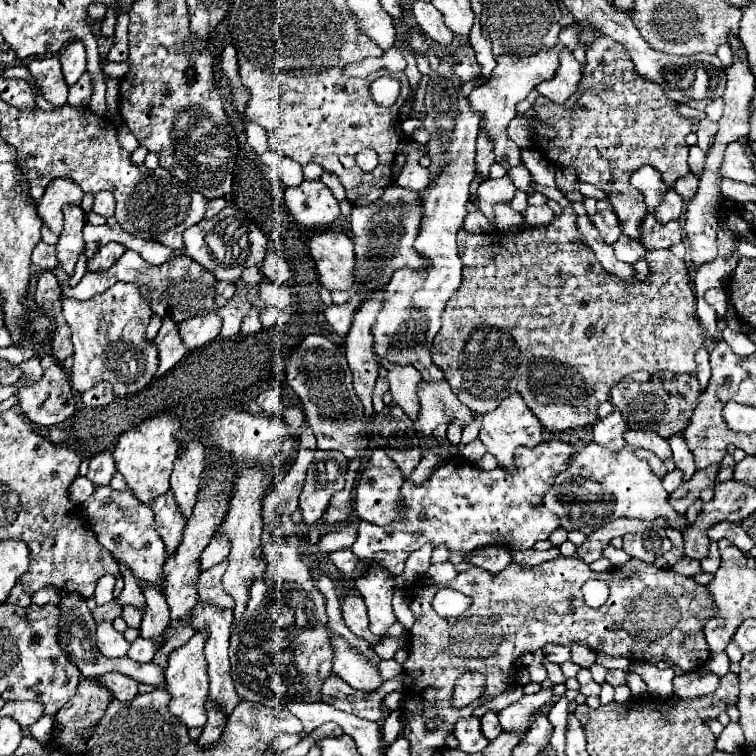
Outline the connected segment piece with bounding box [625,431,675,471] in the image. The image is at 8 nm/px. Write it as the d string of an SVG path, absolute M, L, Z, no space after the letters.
M627 431L627 433L625 433L625 441L627 441L627 447L629 447L629 449L643 447L643 449L653 451L657 457L663 459L663 463L668 471L675 469L669 443L667 443L663 437L659 437L657 433L651 433L651 431Z

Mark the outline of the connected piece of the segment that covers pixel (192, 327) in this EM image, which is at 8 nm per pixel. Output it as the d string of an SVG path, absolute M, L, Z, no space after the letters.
M211 313L207 317L191 317L179 323L179 335L183 339L183 345L187 351L193 351L197 347L203 347L205 343L213 341L221 329L221 319L217 313Z

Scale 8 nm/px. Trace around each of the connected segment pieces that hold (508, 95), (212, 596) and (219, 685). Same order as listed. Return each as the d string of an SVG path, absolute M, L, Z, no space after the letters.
M565 27L559 35L559 43L555 49L551 51L539 51L537 55L531 55L531 57L499 57L497 59L497 67L493 69L491 77L489 77L489 83L485 83L483 87L471 91L471 95L467 97L467 101L471 103L471 111L479 113L481 115L481 131L489 137L489 141L493 143L493 153L495 153L495 163L503 165L505 169L509 167L521 167L523 161L521 161L521 151L519 147L507 137L507 127L509 127L509 121L517 115L515 111L515 105L519 101L523 101L541 81L547 81L555 75L555 69L557 69L557 55L563 47L569 47L569 51L573 51L577 47L577 33L581 35L581 41L589 47L593 37L597 35L597 31L591 31L591 29L585 29L585 27Z
M219 563L215 565L213 569L205 571L201 577L199 577L199 583L197 583L197 595L199 595L199 603L215 603L215 605L235 605L233 599L223 591L223 585L221 585L221 575L225 571L227 563Z
M201 605L191 611L191 627L195 631L207 631L207 641L205 641L205 657L207 657L207 675L209 675L209 701L219 703L223 707L223 715L231 715L231 711L241 703L239 695L235 695L235 687L231 681L229 673L229 633L231 633L231 623L233 623L233 611L231 609L215 609L211 605Z

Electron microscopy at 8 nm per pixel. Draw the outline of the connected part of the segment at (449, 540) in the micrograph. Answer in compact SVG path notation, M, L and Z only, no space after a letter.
M543 441L533 449L517 447L515 465L511 469L477 469L471 479L465 479L465 459L453 457L447 465L437 467L421 487L403 485L401 495L403 505L407 507L405 519L419 527L425 541L431 541L433 545L445 543L451 551L469 553L485 545L503 545L517 551L531 549L559 527L559 517L541 507L541 497L553 485L553 477L567 469L567 461L573 453L575 449L563 441Z

